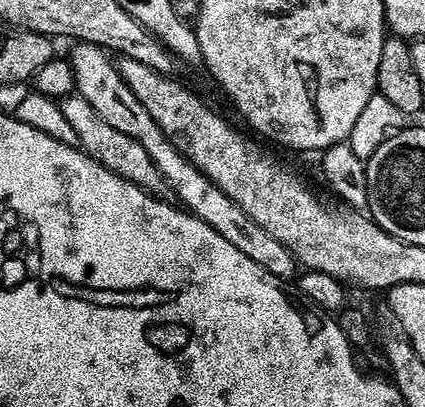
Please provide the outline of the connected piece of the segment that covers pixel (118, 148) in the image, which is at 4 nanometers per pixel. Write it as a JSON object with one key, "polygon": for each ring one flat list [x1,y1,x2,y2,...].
{"polygon":[[65,97,59,102,59,107,70,126,74,127,74,132,78,135,78,146,87,156,106,167,106,171,134,183,154,197,164,199,169,196,170,190,164,176,158,171,158,167,154,167,150,151,146,151,146,147,142,147,138,139,130,139,130,135,122,135,122,131,110,127,110,123,106,123,106,119,102,119,102,115,98,115,98,111,94,111,94,107,90,107,90,103,86,103,84,97]]}

